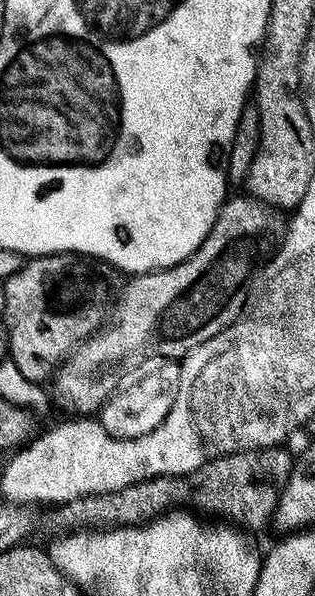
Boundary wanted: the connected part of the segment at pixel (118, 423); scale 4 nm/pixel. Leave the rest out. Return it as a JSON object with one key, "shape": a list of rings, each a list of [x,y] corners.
{"shape":[[[149,358],[140,369],[140,376],[134,384],[126,383],[115,393],[99,411],[99,421],[109,435],[117,439],[133,439],[153,431],[166,418],[179,392],[181,379],[180,365],[174,359]]]}

